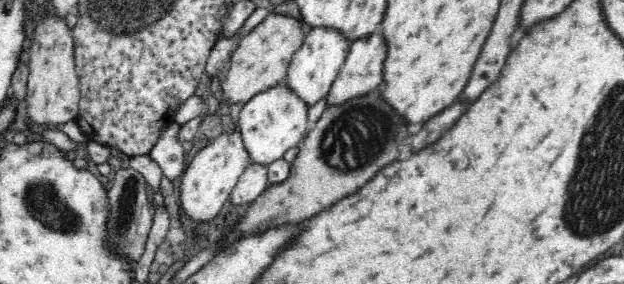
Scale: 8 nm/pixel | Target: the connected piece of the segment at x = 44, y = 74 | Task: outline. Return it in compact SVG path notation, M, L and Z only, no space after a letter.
M46 19L38 23L29 36L25 60L29 76L24 92L24 110L28 124L43 125L53 130L75 120L80 100L79 77L75 74L74 45L71 29L64 19Z

